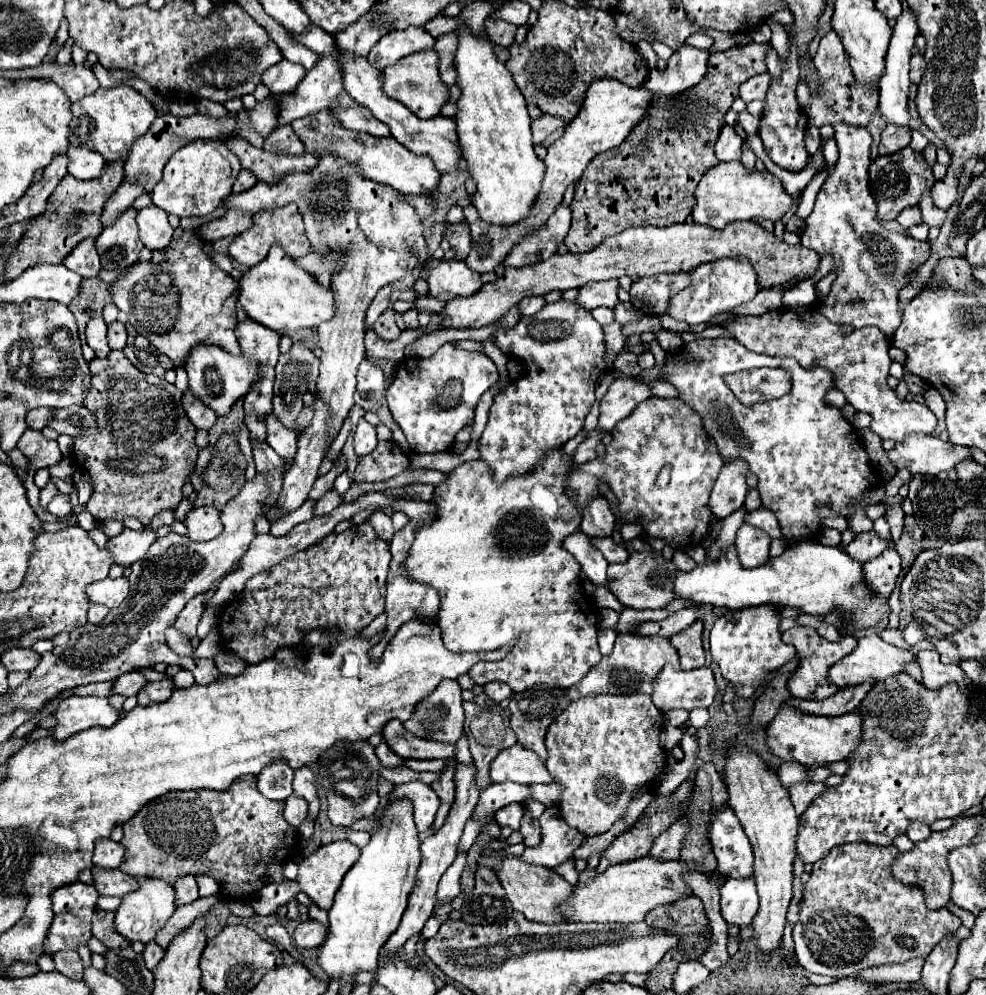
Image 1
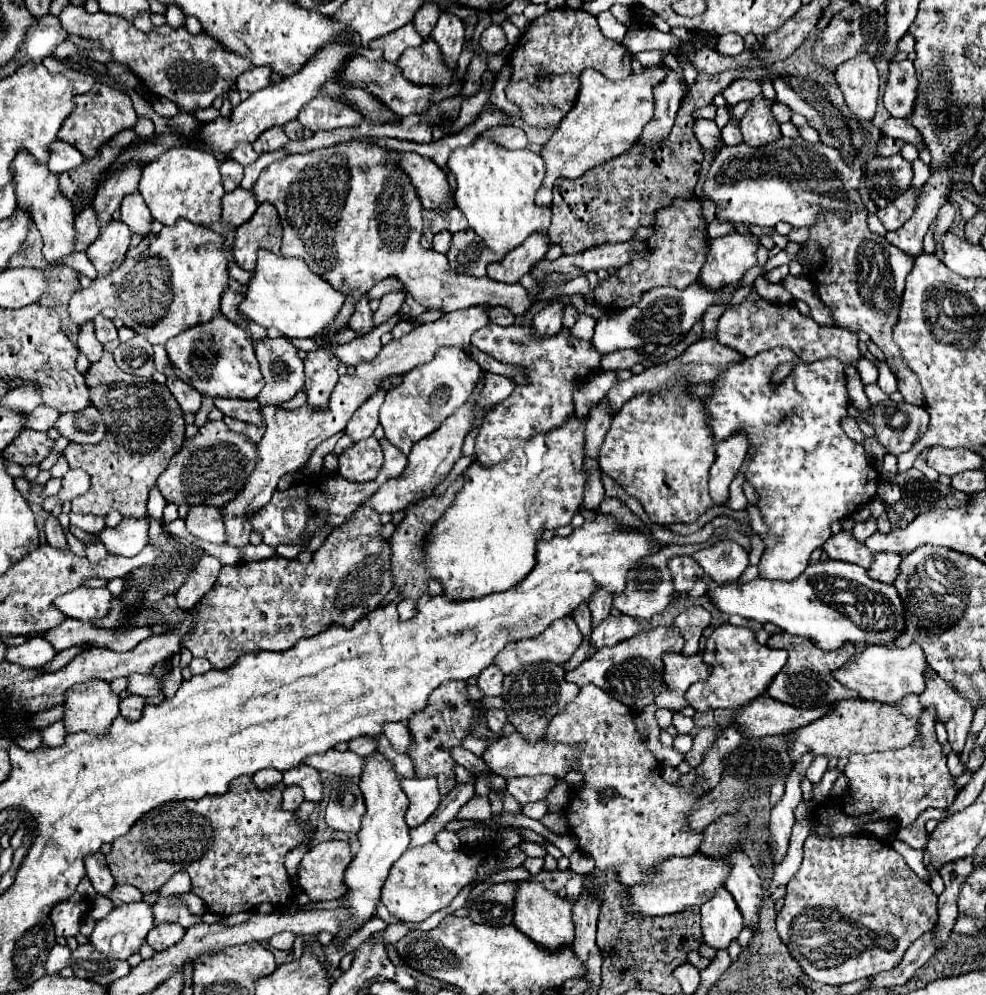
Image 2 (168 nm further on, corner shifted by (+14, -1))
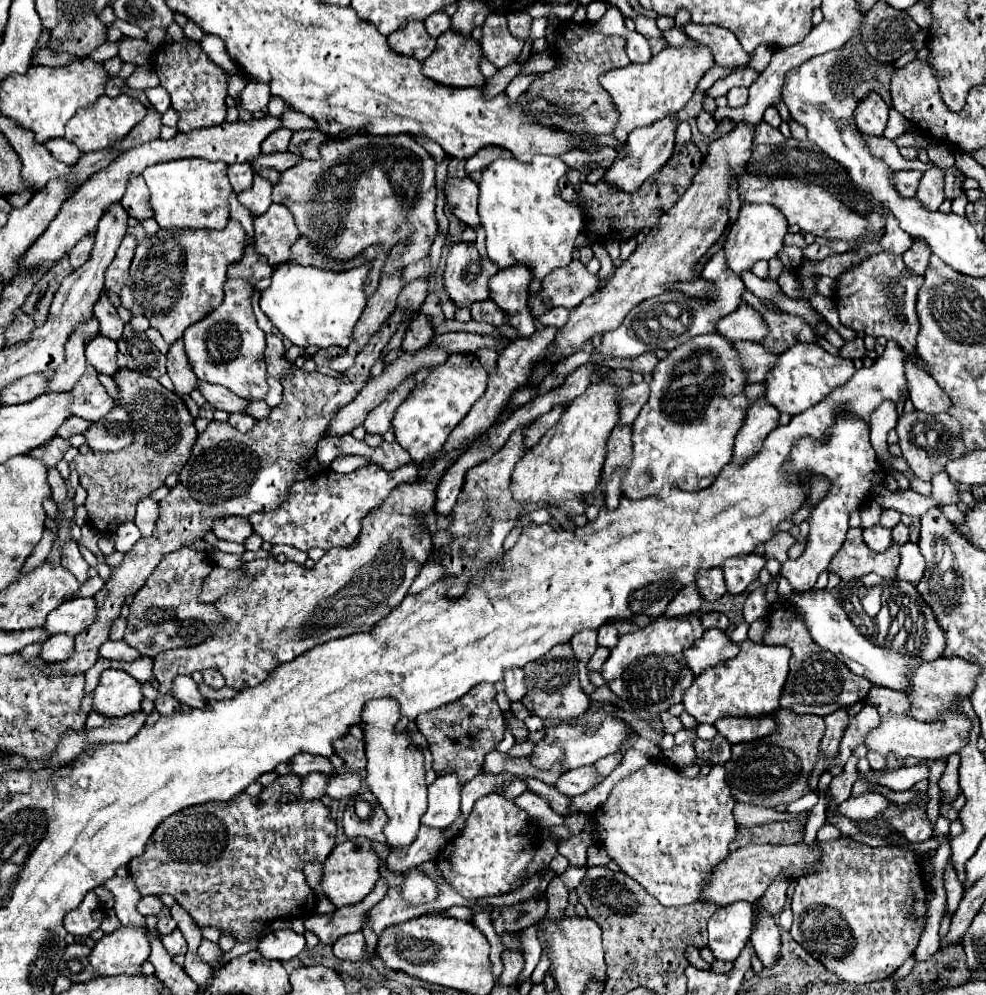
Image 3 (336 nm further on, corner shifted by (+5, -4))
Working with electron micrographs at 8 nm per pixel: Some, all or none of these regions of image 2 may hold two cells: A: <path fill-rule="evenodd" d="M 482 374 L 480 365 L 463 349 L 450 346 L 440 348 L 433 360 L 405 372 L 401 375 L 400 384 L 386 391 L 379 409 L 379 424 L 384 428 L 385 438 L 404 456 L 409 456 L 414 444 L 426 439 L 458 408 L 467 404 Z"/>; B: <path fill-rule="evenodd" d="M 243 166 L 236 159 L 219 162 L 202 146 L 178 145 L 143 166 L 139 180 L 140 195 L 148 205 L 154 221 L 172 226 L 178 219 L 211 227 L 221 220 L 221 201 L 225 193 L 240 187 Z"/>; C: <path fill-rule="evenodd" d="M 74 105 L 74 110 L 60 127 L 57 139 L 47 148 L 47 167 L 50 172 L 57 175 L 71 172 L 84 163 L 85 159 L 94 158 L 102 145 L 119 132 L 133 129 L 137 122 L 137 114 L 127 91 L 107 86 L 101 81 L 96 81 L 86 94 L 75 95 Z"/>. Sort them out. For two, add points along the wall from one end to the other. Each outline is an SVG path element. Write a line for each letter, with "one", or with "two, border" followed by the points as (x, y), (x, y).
A: one
B: two, border (221, 162), (218, 170), (225, 192)
C: two, border (57, 139), (62, 139), (73, 145), (85, 158)

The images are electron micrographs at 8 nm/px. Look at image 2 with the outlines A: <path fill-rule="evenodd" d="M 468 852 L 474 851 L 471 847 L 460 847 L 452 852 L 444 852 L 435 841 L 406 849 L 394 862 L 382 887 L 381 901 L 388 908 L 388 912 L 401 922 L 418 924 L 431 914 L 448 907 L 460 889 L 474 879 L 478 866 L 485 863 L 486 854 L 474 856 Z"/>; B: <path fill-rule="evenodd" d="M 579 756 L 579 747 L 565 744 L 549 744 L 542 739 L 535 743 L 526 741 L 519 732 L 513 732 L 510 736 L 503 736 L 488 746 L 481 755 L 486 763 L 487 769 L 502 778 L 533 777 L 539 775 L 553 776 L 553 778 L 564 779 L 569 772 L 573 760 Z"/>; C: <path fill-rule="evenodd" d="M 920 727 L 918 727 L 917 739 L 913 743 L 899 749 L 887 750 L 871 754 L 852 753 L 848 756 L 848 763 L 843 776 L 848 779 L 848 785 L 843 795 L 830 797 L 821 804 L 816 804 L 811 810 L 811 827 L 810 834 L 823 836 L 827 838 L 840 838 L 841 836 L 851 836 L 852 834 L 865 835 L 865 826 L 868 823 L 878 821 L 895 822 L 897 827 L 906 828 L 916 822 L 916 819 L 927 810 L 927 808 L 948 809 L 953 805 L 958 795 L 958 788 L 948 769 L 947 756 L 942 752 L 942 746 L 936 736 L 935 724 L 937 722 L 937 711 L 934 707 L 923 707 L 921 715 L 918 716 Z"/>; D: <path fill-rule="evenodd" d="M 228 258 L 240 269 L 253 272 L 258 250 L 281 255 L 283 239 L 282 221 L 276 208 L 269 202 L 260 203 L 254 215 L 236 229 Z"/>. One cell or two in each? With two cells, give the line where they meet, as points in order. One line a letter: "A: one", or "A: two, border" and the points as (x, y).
A: one
B: one
C: one
D: one

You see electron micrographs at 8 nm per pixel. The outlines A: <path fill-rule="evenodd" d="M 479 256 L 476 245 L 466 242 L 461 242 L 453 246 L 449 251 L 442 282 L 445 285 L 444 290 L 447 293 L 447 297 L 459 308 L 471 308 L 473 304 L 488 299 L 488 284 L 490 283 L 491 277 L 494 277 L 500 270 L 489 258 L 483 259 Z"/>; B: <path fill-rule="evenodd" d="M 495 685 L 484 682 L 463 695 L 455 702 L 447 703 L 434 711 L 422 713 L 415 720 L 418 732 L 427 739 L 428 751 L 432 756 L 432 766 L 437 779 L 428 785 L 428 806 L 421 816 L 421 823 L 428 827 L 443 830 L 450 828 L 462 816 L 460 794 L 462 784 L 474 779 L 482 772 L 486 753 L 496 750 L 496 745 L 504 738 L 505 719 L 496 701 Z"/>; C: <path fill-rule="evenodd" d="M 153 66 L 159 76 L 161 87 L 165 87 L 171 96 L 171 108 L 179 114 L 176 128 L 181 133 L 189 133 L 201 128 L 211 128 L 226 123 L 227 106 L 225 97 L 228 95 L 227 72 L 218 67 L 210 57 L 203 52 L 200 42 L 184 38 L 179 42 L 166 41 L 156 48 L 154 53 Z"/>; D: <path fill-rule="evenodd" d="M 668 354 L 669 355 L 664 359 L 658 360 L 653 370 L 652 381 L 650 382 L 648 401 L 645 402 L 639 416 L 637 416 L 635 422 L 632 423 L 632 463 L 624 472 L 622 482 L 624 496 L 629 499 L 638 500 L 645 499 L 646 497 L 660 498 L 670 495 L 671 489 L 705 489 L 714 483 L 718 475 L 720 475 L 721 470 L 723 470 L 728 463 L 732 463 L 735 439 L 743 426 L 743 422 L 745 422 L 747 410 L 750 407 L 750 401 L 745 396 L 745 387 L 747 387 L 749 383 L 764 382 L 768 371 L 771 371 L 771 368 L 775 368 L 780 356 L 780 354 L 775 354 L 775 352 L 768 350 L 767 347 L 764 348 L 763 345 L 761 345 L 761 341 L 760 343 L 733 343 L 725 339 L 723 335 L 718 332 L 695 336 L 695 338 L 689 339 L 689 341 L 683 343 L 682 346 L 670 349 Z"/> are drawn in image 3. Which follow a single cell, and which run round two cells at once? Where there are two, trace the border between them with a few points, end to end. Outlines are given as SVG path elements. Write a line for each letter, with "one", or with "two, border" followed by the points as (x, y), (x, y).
A: one
B: two, border (438, 776), (445, 773), (453, 773), (461, 784)
C: one
D: two, border (733, 343), (734, 349), (739, 355), (739, 363), (744, 370), (744, 377), (748, 383)

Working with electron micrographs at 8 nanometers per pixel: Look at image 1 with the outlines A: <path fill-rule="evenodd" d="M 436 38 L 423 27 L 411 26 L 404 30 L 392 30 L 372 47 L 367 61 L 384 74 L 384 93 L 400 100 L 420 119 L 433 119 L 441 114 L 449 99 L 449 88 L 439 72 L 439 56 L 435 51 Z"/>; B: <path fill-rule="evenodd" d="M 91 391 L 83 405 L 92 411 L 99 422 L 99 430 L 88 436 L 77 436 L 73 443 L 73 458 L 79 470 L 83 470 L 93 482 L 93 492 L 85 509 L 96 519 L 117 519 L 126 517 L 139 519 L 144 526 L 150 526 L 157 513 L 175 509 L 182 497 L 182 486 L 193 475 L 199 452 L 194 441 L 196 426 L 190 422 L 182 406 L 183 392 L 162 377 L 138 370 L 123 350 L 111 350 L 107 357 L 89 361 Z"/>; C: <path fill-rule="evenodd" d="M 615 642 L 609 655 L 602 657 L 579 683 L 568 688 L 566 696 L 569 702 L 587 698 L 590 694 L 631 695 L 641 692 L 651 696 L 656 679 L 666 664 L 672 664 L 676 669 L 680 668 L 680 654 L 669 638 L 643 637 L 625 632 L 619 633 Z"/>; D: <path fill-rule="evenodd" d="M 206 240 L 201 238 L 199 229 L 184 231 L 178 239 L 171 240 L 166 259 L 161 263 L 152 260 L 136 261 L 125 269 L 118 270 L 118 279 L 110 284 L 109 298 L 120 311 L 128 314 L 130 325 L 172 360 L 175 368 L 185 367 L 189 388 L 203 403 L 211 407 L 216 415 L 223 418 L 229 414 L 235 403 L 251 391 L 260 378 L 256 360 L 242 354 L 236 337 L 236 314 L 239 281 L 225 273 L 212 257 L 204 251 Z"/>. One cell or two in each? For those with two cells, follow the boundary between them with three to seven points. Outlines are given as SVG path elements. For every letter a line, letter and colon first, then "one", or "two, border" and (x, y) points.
A: two, border (433, 48), (417, 50), (403, 56), (388, 66), (383, 72)
B: one
C: one
D: two, border (241, 354), (232, 354), (222, 346), (198, 343), (187, 353), (183, 365)

